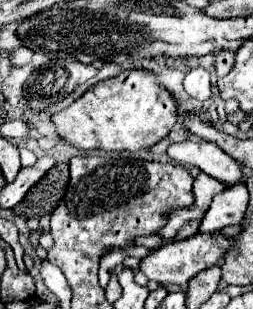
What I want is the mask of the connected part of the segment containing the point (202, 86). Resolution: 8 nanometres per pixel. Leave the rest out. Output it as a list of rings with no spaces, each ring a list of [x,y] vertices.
[[[194,67],[186,77],[184,77],[184,89],[190,97],[198,101],[210,99],[210,73],[204,67]]]

